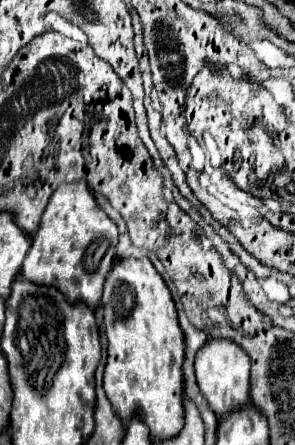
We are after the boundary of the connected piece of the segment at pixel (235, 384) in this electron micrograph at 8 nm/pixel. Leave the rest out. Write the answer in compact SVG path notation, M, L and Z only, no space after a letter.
M212 338L196 354L194 366L196 366L198 386L218 418L224 418L228 412L250 402L250 400L246 400L246 392L250 392L250 358L238 344L234 344L230 340L214 340Z

